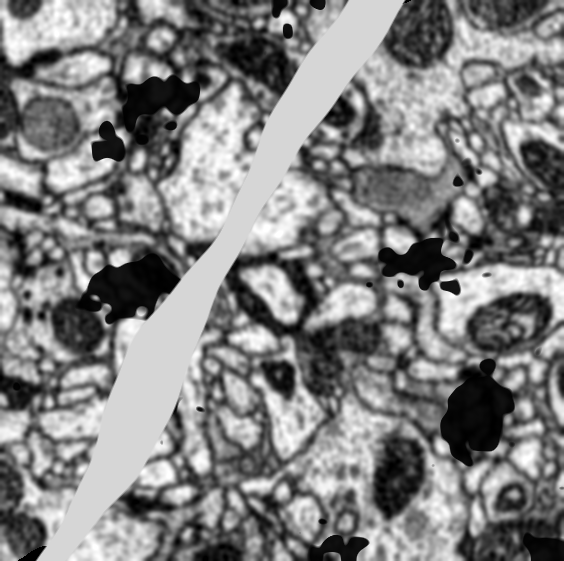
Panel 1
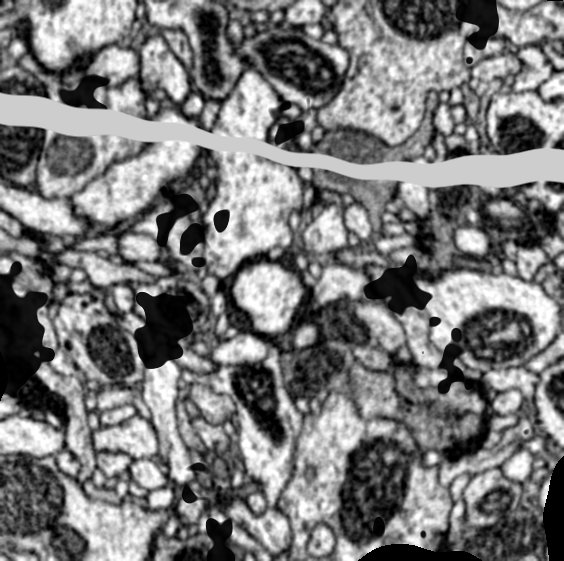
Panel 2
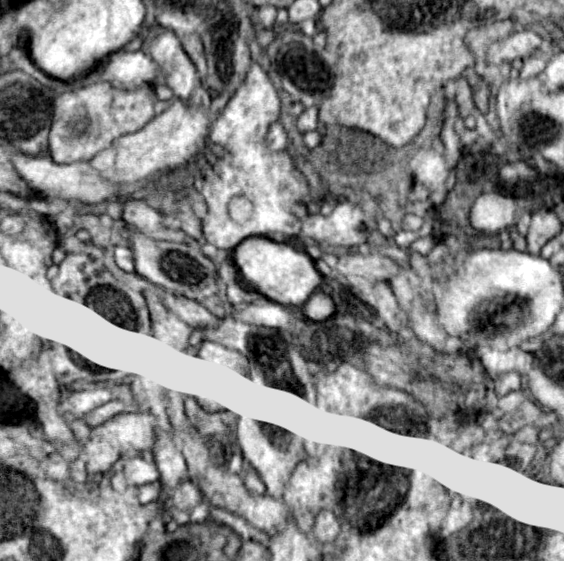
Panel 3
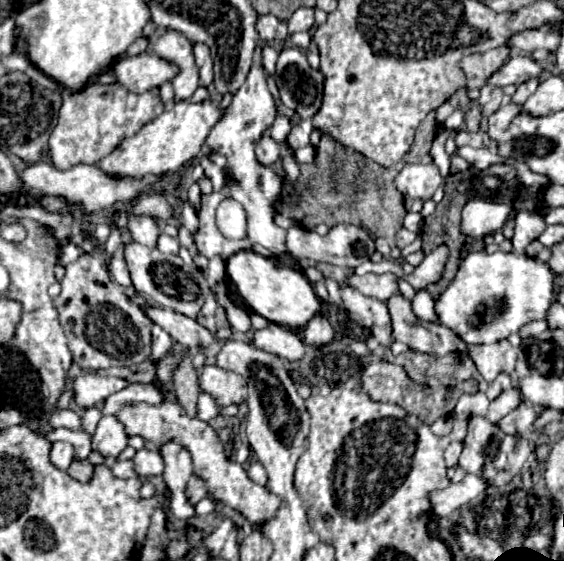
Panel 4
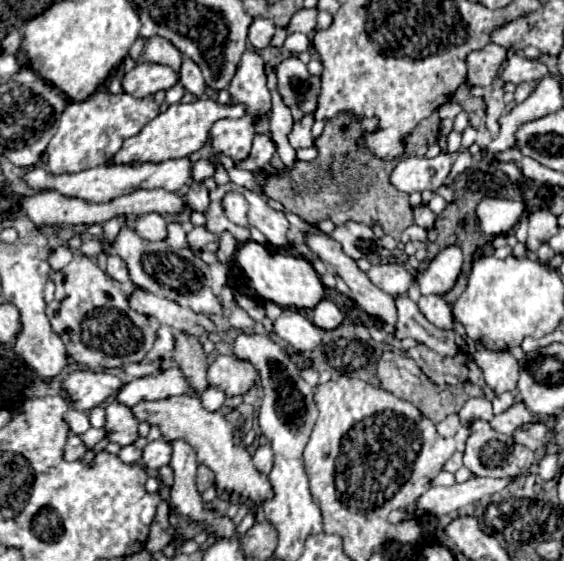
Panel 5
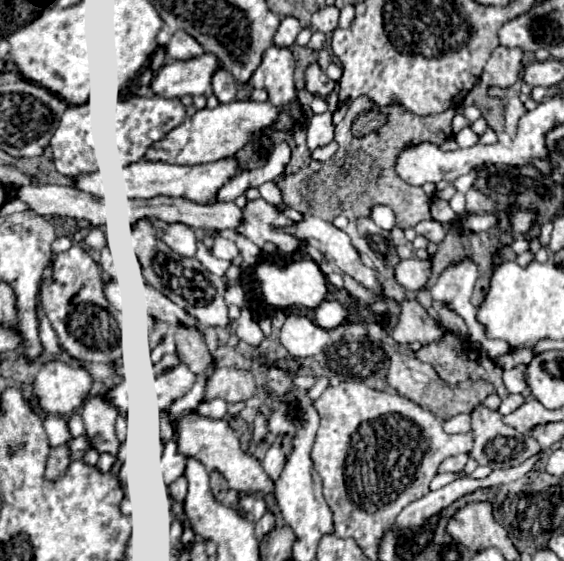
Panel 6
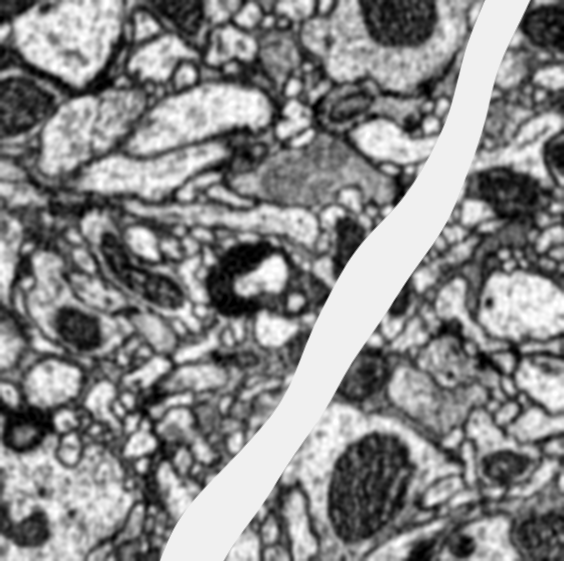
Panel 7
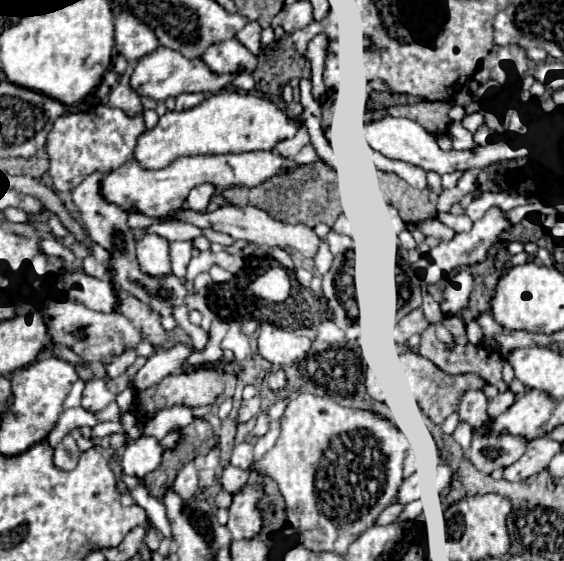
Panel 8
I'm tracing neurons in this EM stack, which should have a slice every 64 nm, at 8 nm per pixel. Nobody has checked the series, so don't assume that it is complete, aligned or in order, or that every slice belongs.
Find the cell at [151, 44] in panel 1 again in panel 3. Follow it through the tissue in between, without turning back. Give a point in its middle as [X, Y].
[192, 44]

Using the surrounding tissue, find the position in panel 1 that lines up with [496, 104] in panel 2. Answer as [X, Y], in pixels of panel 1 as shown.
[514, 135]

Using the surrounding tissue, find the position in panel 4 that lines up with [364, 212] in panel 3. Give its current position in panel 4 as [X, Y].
[360, 230]

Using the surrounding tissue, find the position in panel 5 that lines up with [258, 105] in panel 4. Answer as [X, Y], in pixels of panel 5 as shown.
[254, 106]

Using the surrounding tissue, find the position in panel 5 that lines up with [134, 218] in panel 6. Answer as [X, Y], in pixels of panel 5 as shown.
[114, 216]

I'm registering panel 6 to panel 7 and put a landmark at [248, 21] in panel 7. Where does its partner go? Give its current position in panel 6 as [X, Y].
[287, 38]

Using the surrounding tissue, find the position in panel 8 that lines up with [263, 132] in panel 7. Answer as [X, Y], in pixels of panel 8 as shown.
[264, 145]

